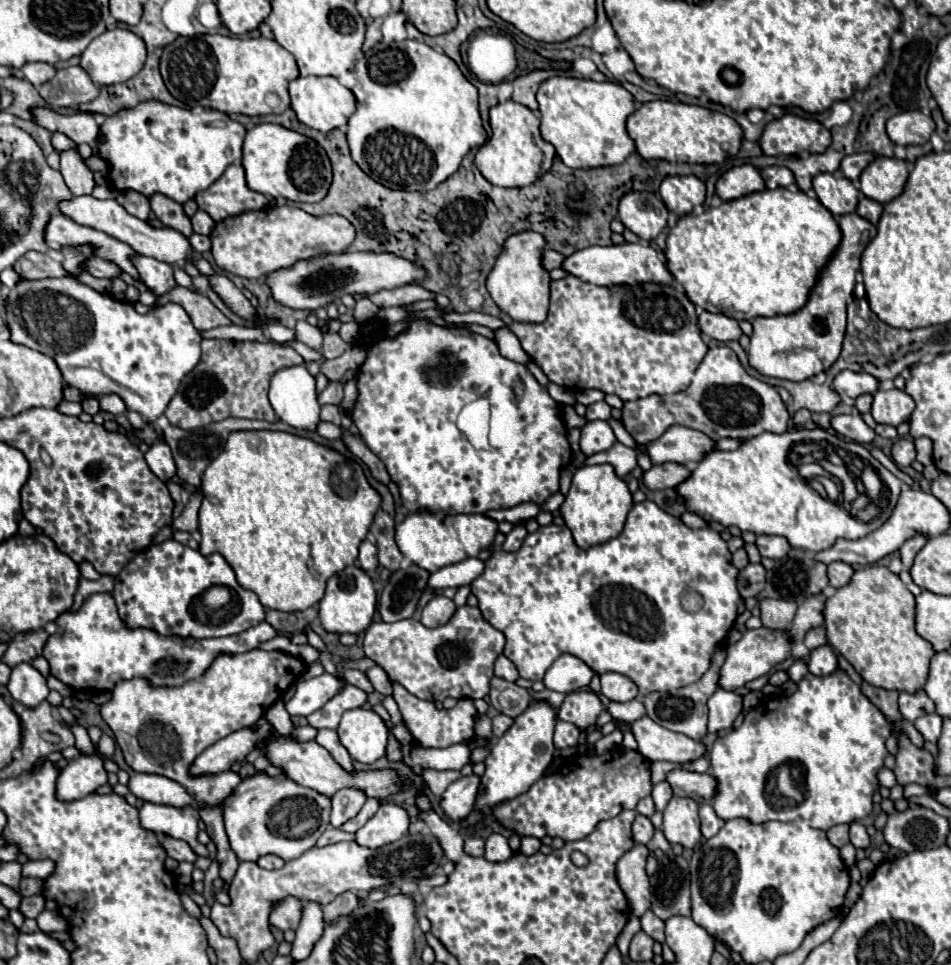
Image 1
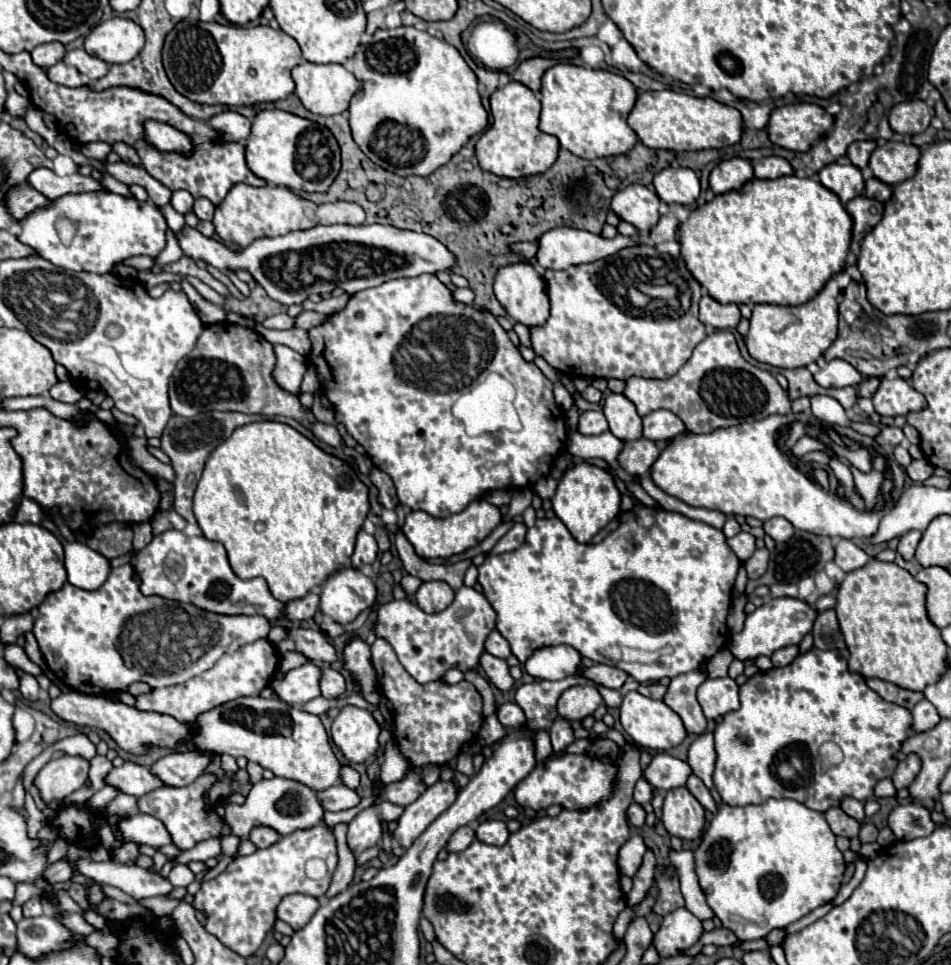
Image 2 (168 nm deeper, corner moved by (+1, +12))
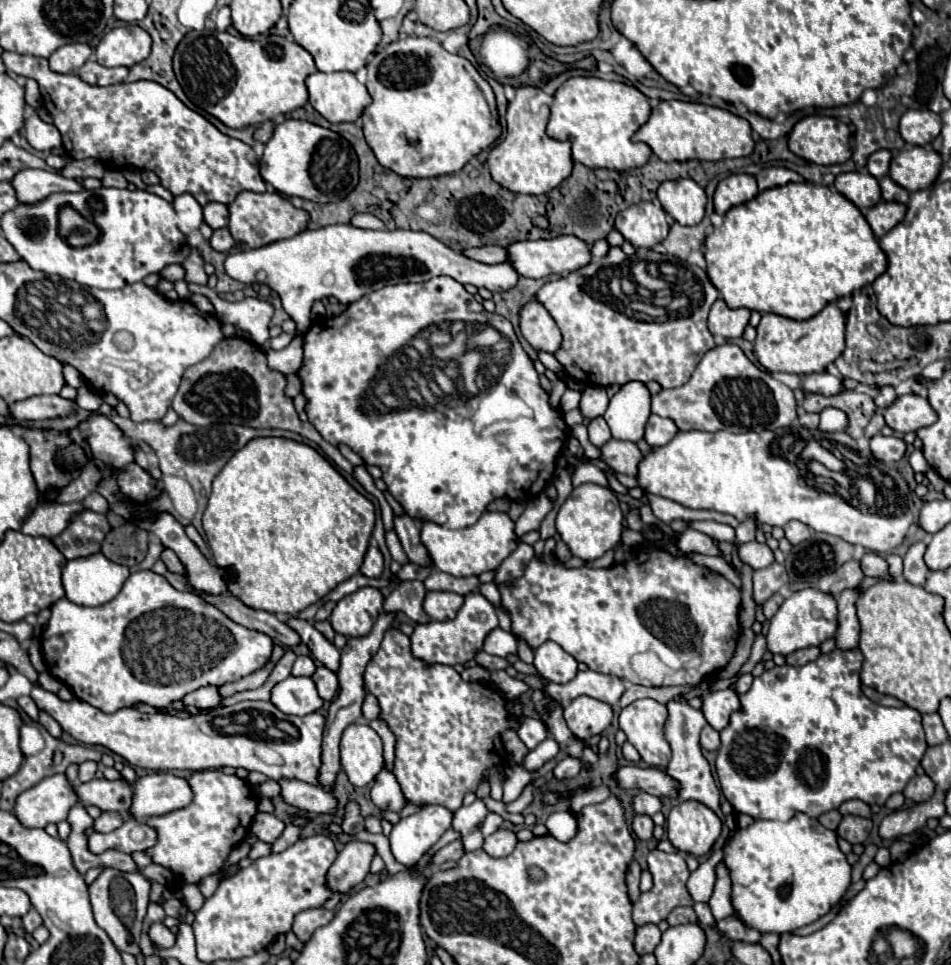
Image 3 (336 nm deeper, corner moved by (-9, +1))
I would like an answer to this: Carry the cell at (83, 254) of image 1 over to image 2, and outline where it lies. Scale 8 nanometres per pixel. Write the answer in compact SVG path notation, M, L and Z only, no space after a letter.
M109 190L61 196L49 208L37 208L37 212L29 212L17 224L21 228L17 238L33 248L37 256L65 270L93 274L111 273L114 266L131 256L145 254L157 258L165 248L167 230L163 208Z

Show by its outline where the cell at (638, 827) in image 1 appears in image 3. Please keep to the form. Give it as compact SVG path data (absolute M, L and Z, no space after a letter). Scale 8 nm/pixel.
M635 815L633 819L633 831L639 839L647 841L653 837L653 821L649 815Z

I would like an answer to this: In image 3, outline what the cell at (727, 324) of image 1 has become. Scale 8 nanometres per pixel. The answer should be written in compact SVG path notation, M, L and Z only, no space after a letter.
M719 297L709 311L709 331L725 339L737 339L749 325L749 309L729 309Z

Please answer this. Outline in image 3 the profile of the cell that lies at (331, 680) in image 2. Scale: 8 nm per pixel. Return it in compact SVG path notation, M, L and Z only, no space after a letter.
M319 667L313 675L315 679L315 685L317 685L317 691L319 691L319 697L323 701L333 701L337 691L339 691L339 681L337 681L337 675L333 671L329 671L327 667Z

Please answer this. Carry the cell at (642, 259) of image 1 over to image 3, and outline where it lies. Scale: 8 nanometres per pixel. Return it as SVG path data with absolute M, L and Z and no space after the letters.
M563 235L563 237L539 239L539 241L521 241L521 243L509 245L507 249L511 255L509 261L515 267L515 271L531 279L541 279L541 277L559 275L559 273L573 273L591 263L591 247L575 235Z

